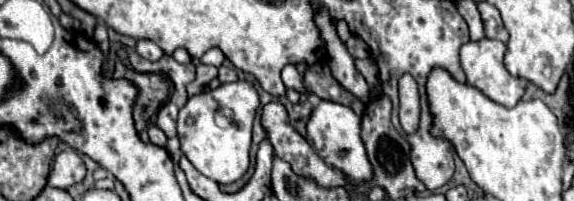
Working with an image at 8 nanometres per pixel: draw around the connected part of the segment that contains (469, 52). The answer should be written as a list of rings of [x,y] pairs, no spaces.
[[[482,38],[478,42],[470,40],[468,44],[464,44],[460,48],[460,64],[462,64],[462,70],[464,70],[470,86],[484,92],[490,100],[512,108],[524,96],[528,80],[520,80],[518,76],[512,76],[504,68],[504,52],[506,52],[506,44],[500,40],[492,40],[492,38]]]

